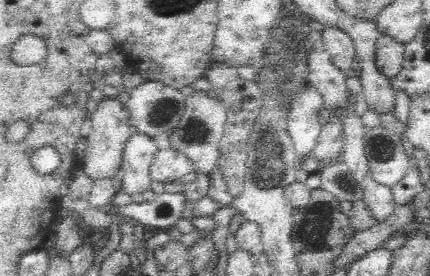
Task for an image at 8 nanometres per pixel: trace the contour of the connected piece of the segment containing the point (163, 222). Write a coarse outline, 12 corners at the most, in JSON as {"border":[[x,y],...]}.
{"border":[[165,190],[153,201],[117,208],[155,231],[176,226],[188,198]]}

